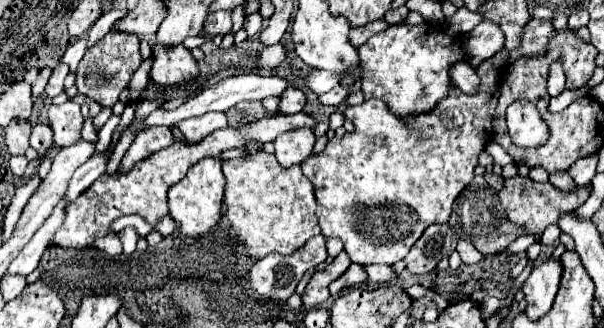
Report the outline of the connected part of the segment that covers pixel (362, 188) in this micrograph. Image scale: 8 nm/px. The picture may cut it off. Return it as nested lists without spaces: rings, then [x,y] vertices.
[[[529,19],[523,29],[523,43],[517,51],[509,53],[507,49],[501,49],[497,55],[477,67],[477,75],[481,77],[481,87],[477,95],[465,95],[461,93],[461,89],[451,87],[449,95],[431,113],[425,113],[423,117],[417,115],[405,125],[379,99],[369,99],[361,105],[347,107],[345,117],[353,121],[355,133],[333,137],[321,155],[311,155],[303,163],[303,175],[313,183],[315,189],[321,235],[325,239],[341,239],[351,263],[393,265],[407,255],[411,245],[431,223],[447,223],[457,195],[473,179],[473,169],[477,167],[479,153],[489,143],[493,111],[499,99],[501,69],[507,63],[507,55],[517,57],[521,53],[525,57],[539,57],[547,53],[551,33],[555,33],[555,29],[549,19]]]

